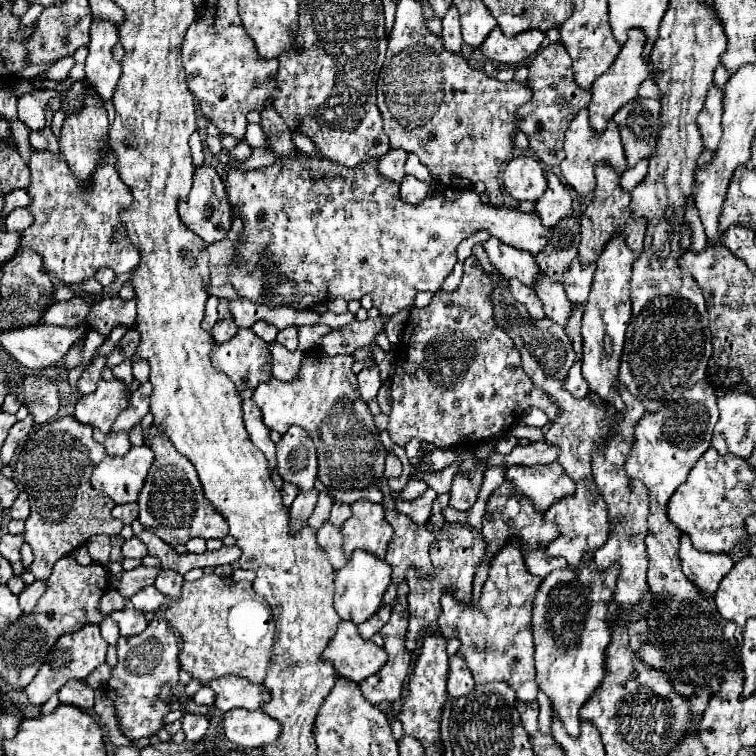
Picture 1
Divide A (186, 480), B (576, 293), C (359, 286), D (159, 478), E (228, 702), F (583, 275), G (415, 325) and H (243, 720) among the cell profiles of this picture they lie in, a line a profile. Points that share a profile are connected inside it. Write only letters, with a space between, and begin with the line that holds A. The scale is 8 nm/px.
A D
B F
C
E
G
H

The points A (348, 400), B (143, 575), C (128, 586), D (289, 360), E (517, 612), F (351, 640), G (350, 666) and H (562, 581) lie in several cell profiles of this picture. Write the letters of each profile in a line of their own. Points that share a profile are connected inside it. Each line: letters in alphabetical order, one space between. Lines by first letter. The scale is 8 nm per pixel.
A
B C
D
E
F G
H

